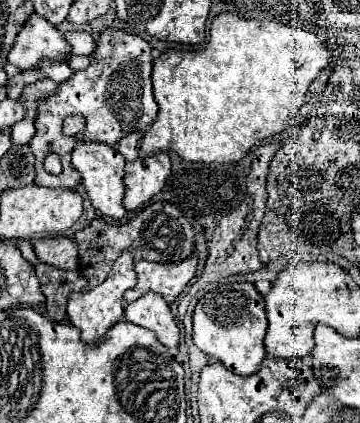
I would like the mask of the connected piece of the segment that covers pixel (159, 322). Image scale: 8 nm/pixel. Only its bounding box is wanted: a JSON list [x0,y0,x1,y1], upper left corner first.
[124,291,178,347]

